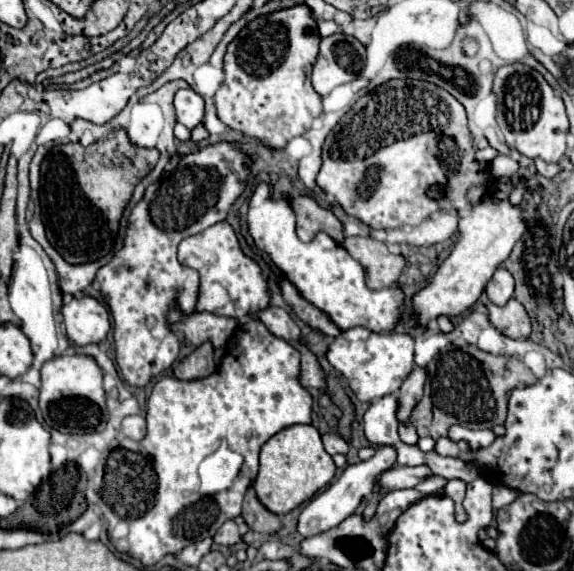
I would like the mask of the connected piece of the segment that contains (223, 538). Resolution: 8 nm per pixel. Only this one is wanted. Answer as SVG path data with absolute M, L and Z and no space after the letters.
M225 521L219 527L219 531L215 533L213 541L215 541L215 545L225 545L225 547L231 547L231 545L239 543L241 541L241 535L237 531L237 523L235 521Z

